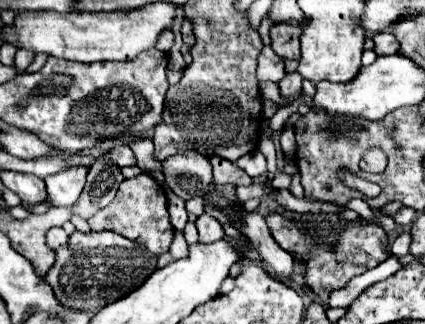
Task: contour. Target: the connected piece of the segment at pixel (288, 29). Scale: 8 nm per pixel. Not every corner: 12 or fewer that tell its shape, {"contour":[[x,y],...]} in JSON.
{"contour":[[293,24],[271,28],[271,48],[281,58],[299,60],[301,28]]}

